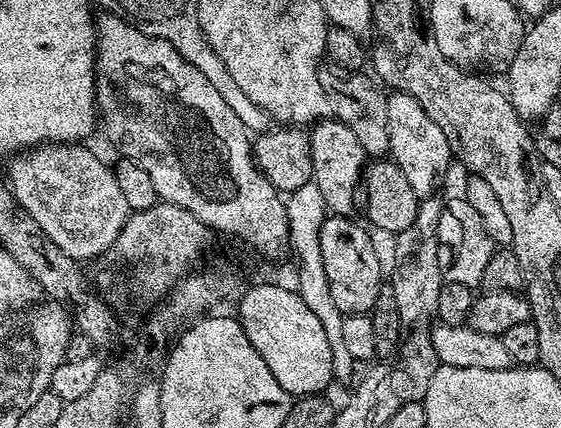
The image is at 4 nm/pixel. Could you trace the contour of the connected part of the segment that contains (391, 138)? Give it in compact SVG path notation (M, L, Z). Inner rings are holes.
M395 91L387 94L386 104L388 105L388 141L390 149L389 158L398 166L400 173L404 173L404 178L408 185L412 185L412 193L419 197L426 197L431 194L434 182L438 179L438 174L452 163L448 137L444 137L440 125L424 113L424 105L416 101L403 91Z

